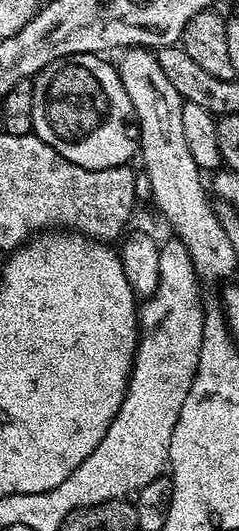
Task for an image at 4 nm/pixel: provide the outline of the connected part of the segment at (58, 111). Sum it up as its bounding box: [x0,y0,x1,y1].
[32,54,139,170]

